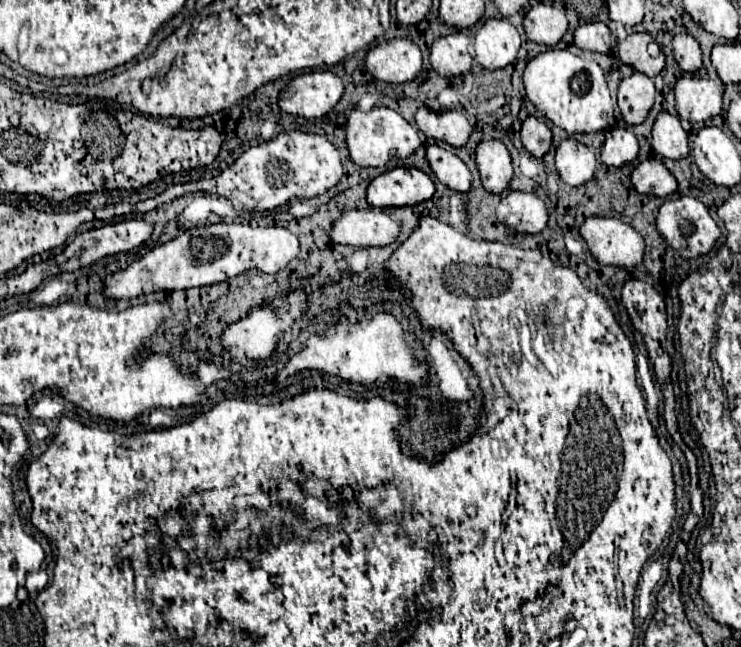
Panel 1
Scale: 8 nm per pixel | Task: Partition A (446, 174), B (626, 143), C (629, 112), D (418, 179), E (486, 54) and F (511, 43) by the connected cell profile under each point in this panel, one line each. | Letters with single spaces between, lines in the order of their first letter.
A
B
C
D
E F

